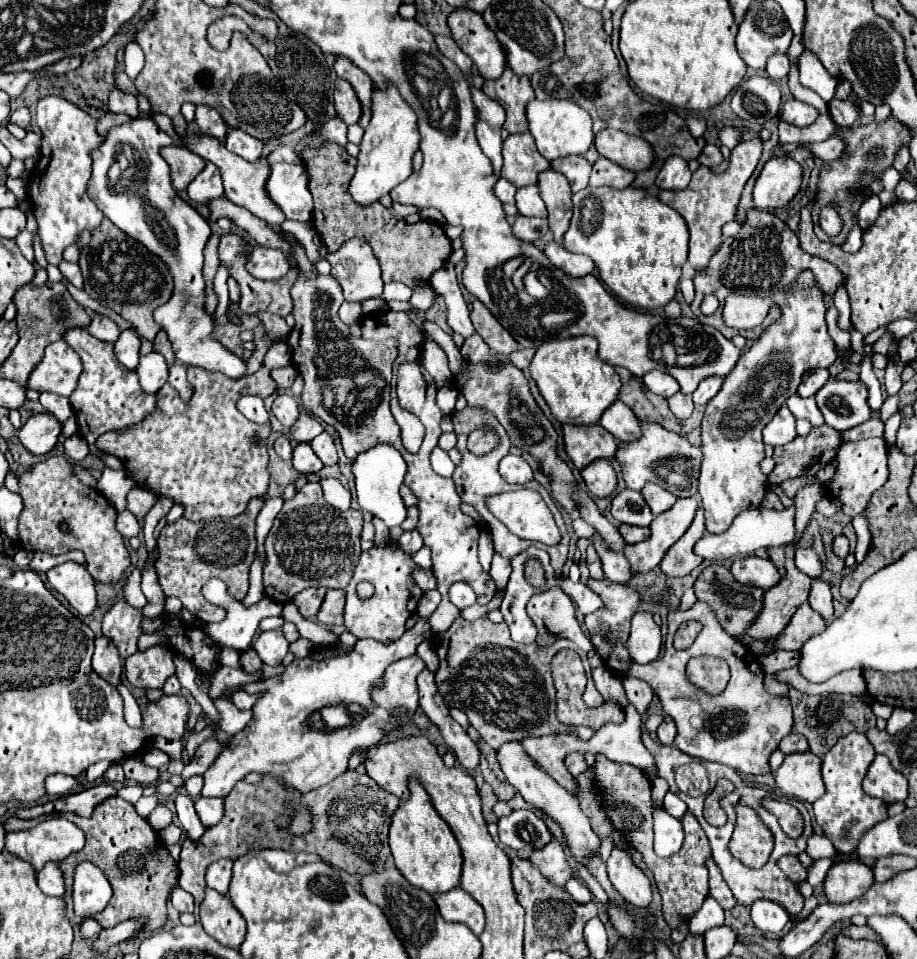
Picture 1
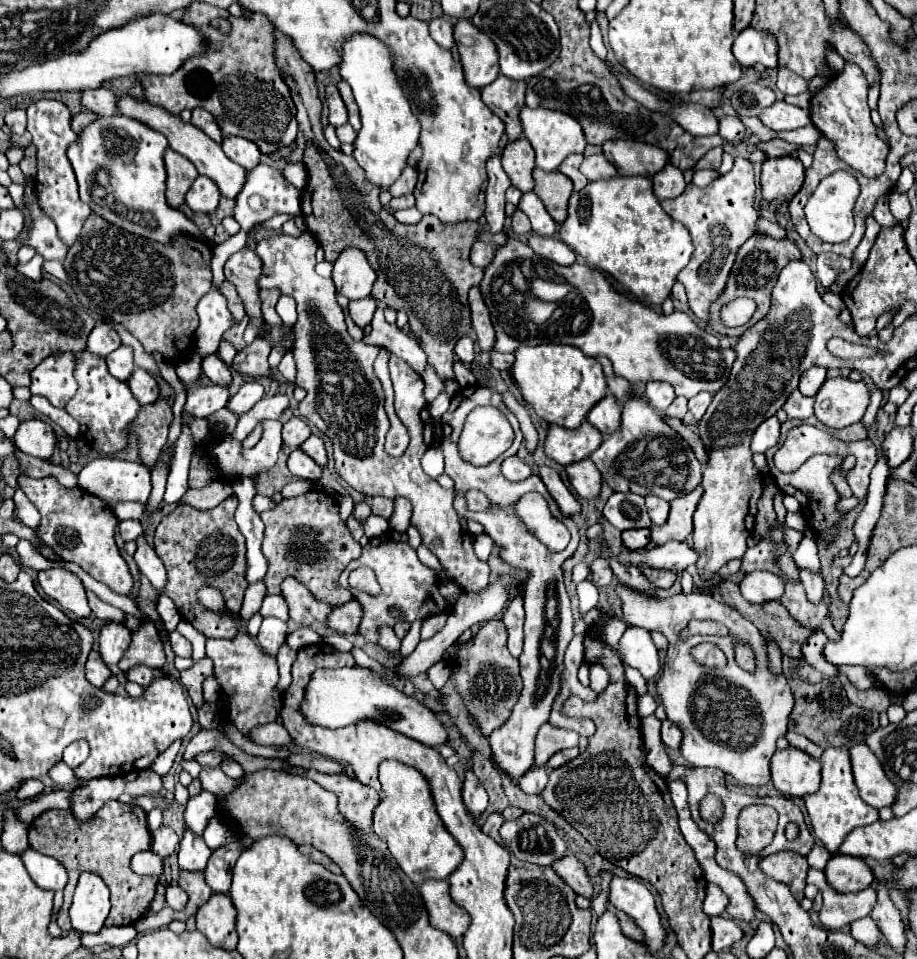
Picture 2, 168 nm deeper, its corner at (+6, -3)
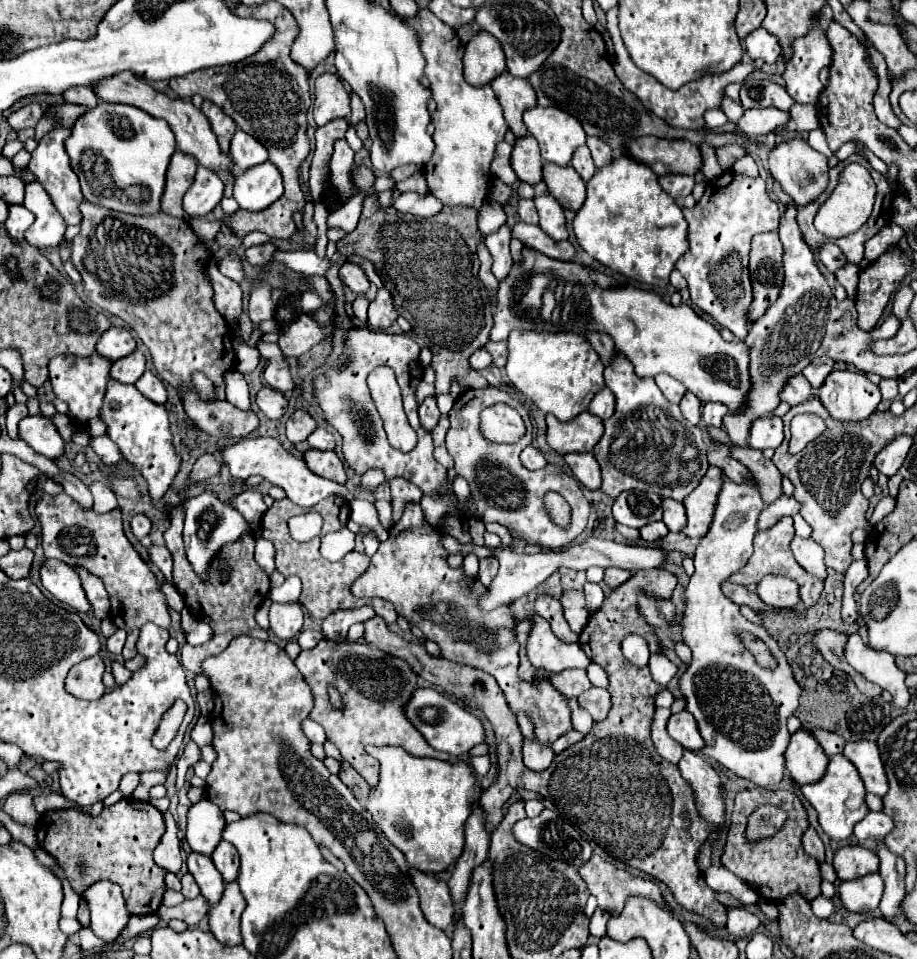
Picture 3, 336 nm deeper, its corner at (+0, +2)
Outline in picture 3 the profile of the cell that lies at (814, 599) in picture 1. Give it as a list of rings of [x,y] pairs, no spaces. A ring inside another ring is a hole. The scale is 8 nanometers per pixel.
[[[795,537],[791,541],[791,551],[805,571],[811,571],[811,575],[819,575],[819,579],[827,577],[827,567],[823,563],[823,549],[813,539]]]

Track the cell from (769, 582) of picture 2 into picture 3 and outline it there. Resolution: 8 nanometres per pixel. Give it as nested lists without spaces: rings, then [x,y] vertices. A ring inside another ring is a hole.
[[[773,575],[763,579],[757,587],[757,595],[761,601],[775,609],[793,609],[799,605],[799,585],[793,579]]]

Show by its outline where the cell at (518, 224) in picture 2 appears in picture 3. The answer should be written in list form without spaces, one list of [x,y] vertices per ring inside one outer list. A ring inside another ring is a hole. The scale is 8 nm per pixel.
[[[519,199],[519,207],[517,207],[517,213],[523,221],[527,223],[537,223],[537,211],[535,211],[535,205],[533,205],[533,199]]]

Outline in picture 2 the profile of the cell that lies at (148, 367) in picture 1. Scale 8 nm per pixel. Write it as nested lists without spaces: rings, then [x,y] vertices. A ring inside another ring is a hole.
[[[135,368],[131,378],[127,380],[133,396],[139,400],[139,404],[151,404],[159,398],[159,382],[155,376],[151,376],[143,368]]]

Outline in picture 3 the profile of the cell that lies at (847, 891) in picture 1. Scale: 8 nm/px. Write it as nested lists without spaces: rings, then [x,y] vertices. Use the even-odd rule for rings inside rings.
[[[847,845],[835,853],[833,867],[843,881],[859,879],[879,869],[879,857],[861,845]]]

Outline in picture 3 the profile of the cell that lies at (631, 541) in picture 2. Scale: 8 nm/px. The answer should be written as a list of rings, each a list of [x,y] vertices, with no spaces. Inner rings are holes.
[[[657,521],[657,523],[651,523],[651,525],[647,525],[647,527],[641,527],[639,531],[641,531],[641,539],[643,539],[643,541],[651,541],[651,543],[663,539],[663,537],[669,533],[669,529],[665,527],[663,521]]]

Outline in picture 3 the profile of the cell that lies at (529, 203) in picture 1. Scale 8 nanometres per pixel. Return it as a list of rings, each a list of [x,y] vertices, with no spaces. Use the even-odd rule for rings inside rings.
[[[535,197],[535,207],[539,213],[539,227],[555,241],[565,241],[567,239],[567,227],[565,227],[565,215],[563,207],[551,197]]]

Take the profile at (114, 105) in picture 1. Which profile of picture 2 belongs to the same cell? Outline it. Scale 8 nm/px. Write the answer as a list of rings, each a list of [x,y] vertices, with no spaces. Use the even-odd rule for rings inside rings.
[[[105,86],[83,92],[83,106],[89,112],[95,112],[99,116],[115,116],[115,114],[119,114],[117,102],[119,102],[119,96],[111,88],[105,88]]]

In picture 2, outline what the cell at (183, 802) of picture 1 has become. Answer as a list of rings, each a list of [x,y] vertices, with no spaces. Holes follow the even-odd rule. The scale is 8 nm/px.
[[[189,828],[183,830],[183,840],[179,844],[179,866],[183,870],[203,870],[211,856],[209,846],[203,838]]]

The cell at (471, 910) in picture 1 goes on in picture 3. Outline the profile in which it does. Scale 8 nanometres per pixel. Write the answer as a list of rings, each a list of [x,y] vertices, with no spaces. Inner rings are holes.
[[[409,869],[411,873],[411,883],[415,885],[417,893],[419,893],[419,907],[425,915],[425,919],[439,929],[451,927],[453,925],[453,903],[447,891],[447,883],[421,873],[417,869]]]

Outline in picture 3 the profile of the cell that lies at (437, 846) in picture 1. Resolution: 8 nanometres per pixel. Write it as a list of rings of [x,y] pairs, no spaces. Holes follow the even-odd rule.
[[[367,745],[365,749],[379,761],[379,783],[369,793],[367,811],[411,867],[423,873],[443,873],[465,847],[465,821],[471,815],[471,803],[481,795],[471,765],[413,757],[403,747],[391,745]]]

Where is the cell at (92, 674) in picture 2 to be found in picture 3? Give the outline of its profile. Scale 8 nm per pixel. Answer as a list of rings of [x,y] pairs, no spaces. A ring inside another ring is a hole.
[[[99,655],[77,663],[75,667],[71,667],[65,679],[65,691],[83,701],[99,699],[105,693],[105,685],[101,681],[103,671],[105,671],[105,665]]]

